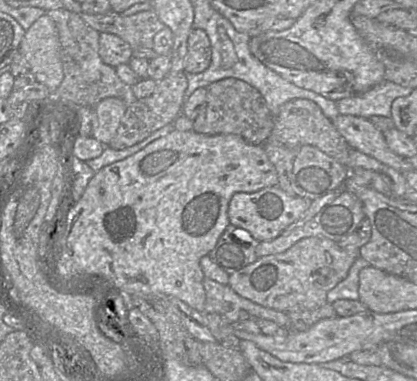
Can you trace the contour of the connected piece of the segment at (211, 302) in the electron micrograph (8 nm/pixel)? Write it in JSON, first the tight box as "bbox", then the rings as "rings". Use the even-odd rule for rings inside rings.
{"bbox":[203,276,290,328],"rings":[[[206,276],[203,285],[206,292],[206,314],[216,313],[224,322],[234,326],[240,321],[240,311],[244,310],[257,319],[270,320],[281,328],[290,328],[290,318],[284,312],[256,304],[238,295],[229,285],[223,285]]]}

